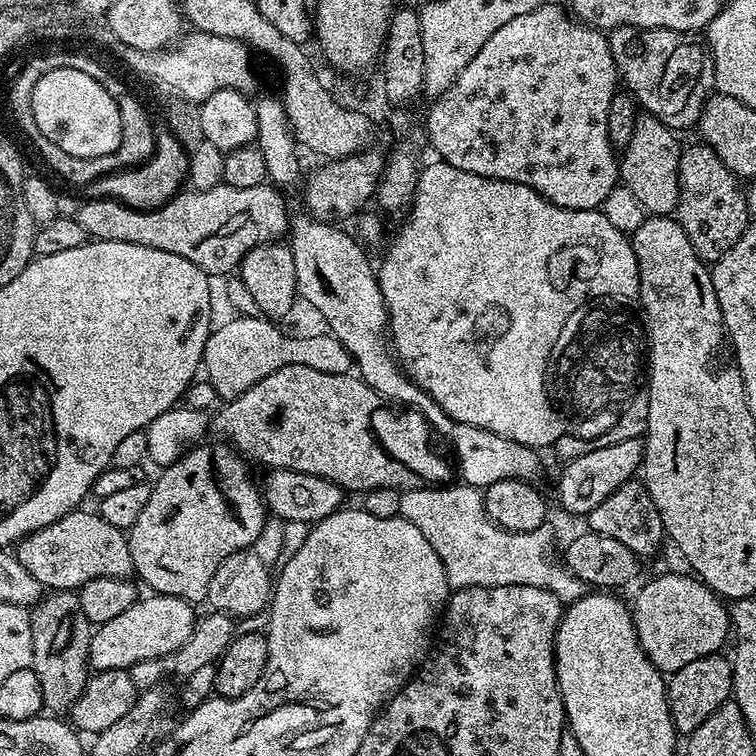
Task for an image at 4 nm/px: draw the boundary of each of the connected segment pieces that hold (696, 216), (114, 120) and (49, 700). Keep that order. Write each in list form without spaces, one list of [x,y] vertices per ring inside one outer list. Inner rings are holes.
[[[695,142],[683,149],[678,162],[678,186],[680,197],[676,203],[674,218],[682,226],[694,254],[705,262],[720,260],[738,238],[747,230],[750,223],[748,201],[742,191],[741,181],[714,154],[706,143]]]
[[[56,69],[42,74],[33,92],[34,121],[40,134],[74,158],[98,158],[118,150],[122,116],[116,99],[82,70]]]
[[[52,590],[41,599],[40,603],[31,609],[33,630],[33,660],[31,668],[38,674],[38,682],[42,686],[44,708],[52,714],[64,714],[71,709],[72,704],[80,697],[90,675],[88,651],[92,641],[94,626],[82,614],[79,595],[72,590]]]

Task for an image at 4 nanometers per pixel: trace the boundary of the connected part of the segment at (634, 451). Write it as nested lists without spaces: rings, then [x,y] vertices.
[[[643,439],[599,445],[594,450],[576,456],[563,465],[560,481],[556,484],[556,496],[570,515],[587,517],[588,513],[599,503],[604,502],[610,494],[614,494],[620,486],[631,481],[641,471],[643,462]]]

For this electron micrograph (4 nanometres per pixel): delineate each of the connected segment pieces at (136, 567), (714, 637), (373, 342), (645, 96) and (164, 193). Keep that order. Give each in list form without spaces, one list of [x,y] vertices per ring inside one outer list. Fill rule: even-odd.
[[[204,446],[193,448],[187,455],[181,457],[180,460],[172,465],[165,467],[161,471],[160,477],[154,480],[152,489],[150,490],[150,499],[146,501],[146,506],[142,510],[142,514],[138,514],[138,522],[134,522],[134,526],[127,529],[128,545],[130,546],[130,554],[132,555],[132,571],[138,577],[139,583],[145,584],[145,589],[151,590],[153,593],[162,596],[173,596],[174,598],[182,598],[189,602],[203,601],[208,595],[208,587],[210,586],[210,578],[214,578],[214,570],[218,570],[218,566],[222,562],[226,562],[226,558],[230,558],[230,554],[242,552],[253,547],[252,544],[264,532],[264,516],[266,517],[266,505],[261,489],[247,476],[244,472],[224,472],[224,468],[220,464],[216,464],[216,460],[210,453],[204,449]]]
[[[668,572],[665,576],[656,576],[649,584],[640,588],[636,601],[631,601],[632,626],[645,658],[662,674],[671,674],[682,670],[682,666],[694,662],[694,658],[715,656],[721,651],[724,639],[730,636],[730,612],[725,601],[711,592],[695,575],[683,576],[680,572]]]
[[[308,214],[303,215],[293,215],[290,220],[290,237],[292,236],[290,247],[294,254],[296,295],[303,303],[305,300],[328,323],[327,331],[335,336],[352,356],[355,371],[360,379],[365,380],[374,391],[385,396],[393,405],[403,406],[405,409],[416,409],[428,420],[429,426],[437,437],[444,436],[445,442],[452,447],[452,452],[456,455],[454,468],[457,473],[460,471],[459,479],[463,483],[483,490],[494,486],[494,482],[503,480],[535,481],[535,476],[540,472],[540,460],[536,457],[539,456],[537,449],[502,438],[502,434],[494,434],[485,428],[451,420],[442,410],[442,406],[438,406],[438,402],[431,400],[418,385],[409,380],[404,369],[397,364],[395,355],[390,351],[389,341],[386,339],[388,311],[382,298],[377,269],[368,261],[368,256],[364,253],[365,245],[352,232],[351,234],[343,232],[340,229],[343,227],[321,222]]]
[[[617,26],[607,33],[610,54],[614,54],[616,71],[637,105],[647,115],[658,118],[673,130],[692,129],[700,123],[705,99],[716,87],[714,62],[705,45],[691,44],[682,32],[641,30]]]
[[[160,126],[156,128],[156,148],[147,162],[134,168],[112,172],[108,176],[83,185],[82,196],[84,200],[117,200],[126,206],[141,210],[160,208],[185,187],[187,178],[188,153],[168,127]]]

